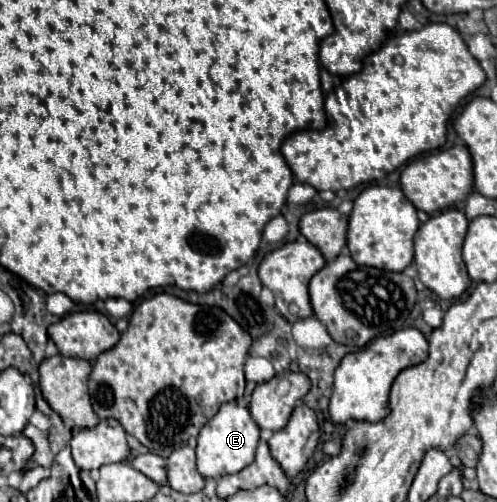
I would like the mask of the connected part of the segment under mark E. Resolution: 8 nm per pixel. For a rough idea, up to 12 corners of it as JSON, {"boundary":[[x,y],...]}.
{"boundary":[[224,403],[198,435],[198,471],[238,473],[260,441],[246,407]]}

